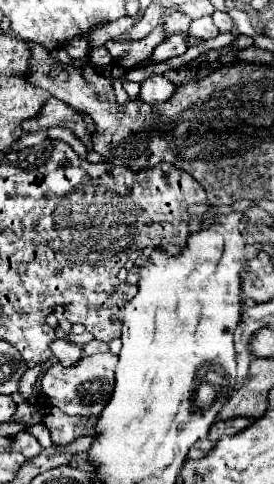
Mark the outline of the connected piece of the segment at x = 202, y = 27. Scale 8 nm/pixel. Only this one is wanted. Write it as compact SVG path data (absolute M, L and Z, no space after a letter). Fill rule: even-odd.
M201 17L201 19L195 19L189 27L189 35L197 37L197 39L213 39L219 35L219 29L213 25L211 17Z

